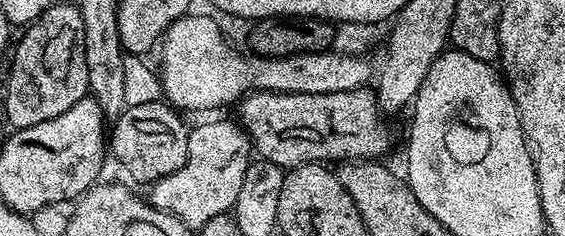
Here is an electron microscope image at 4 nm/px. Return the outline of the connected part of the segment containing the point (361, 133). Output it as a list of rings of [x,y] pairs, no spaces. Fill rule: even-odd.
[[[371,88],[332,94],[278,94],[275,90],[252,92],[238,103],[238,121],[251,137],[254,153],[282,168],[310,162],[342,164],[382,159],[391,146],[385,111]]]

